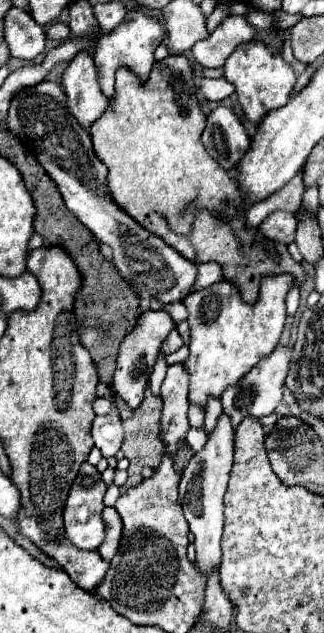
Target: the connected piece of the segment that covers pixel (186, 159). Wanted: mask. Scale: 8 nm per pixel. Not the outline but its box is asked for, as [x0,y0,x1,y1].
[90,55,304,303]

